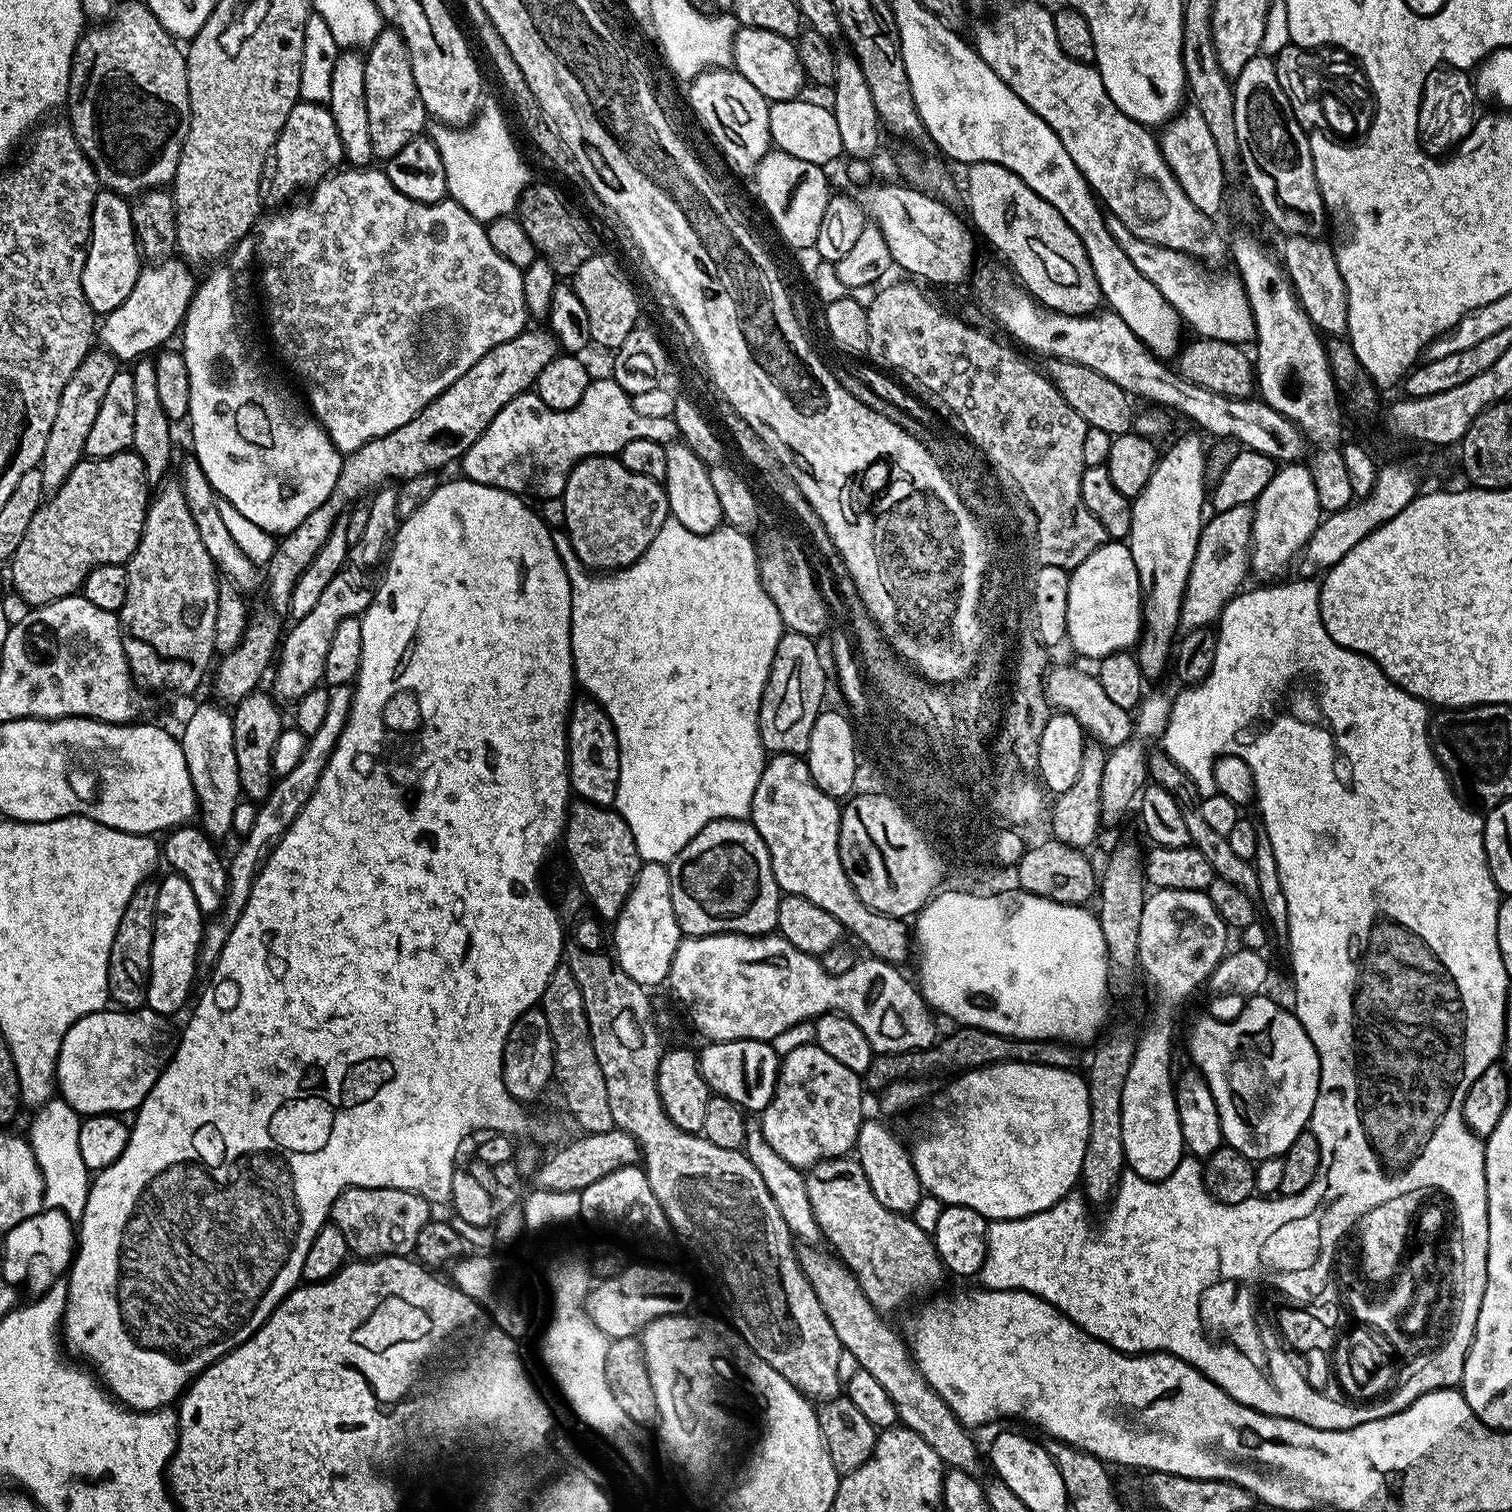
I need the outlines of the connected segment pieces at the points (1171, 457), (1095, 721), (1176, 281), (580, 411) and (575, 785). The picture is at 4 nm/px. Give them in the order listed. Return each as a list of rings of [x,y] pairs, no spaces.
[[[1196,436],[1182,437],[1165,456],[1163,453],[1157,459],[1146,486],[1132,500],[1132,521],[1126,543],[1134,558],[1142,593],[1138,659],[1140,669],[1148,678],[1169,671],[1174,641],[1180,628],[1186,582],[1190,578],[1190,566],[1198,550],[1202,521],[1206,516],[1206,448],[1200,445],[1201,437]]]
[[[1068,664],[1049,667],[1044,677],[1045,698],[1048,699],[1053,709],[1069,712],[1073,718],[1084,727],[1085,733],[1095,743],[1103,744],[1105,749],[1111,750],[1122,746],[1133,739],[1132,716],[1129,709],[1117,706],[1112,699],[1102,690],[1099,679],[1088,672],[1079,672]]]
[[[1109,215],[1107,221],[1110,234],[1118,242],[1118,246],[1122,246],[1126,258],[1130,258],[1130,262],[1138,266],[1138,271],[1150,278],[1154,286],[1158,286],[1158,294],[1162,294],[1162,298],[1166,298],[1166,302],[1174,306],[1181,321],[1187,327],[1189,324],[1196,331],[1197,337],[1205,340],[1225,340],[1227,344],[1241,346],[1247,345],[1247,340],[1248,343],[1255,341],[1256,323],[1239,276],[1211,276],[1201,261],[1192,259],[1185,252],[1151,244],[1130,234],[1130,230],[1126,230],[1126,226],[1122,226],[1120,219],[1114,215]]]
[[[612,378],[606,380],[593,379],[589,383],[586,394],[582,394],[582,402],[570,410],[554,410],[548,408],[535,391],[529,390],[516,396],[498,414],[494,414],[494,422],[482,430],[478,442],[474,442],[460,457],[459,467],[464,467],[463,475],[469,480],[485,484],[491,488],[501,488],[507,492],[532,496],[563,497],[566,478],[572,473],[572,467],[586,456],[616,456],[626,446],[626,442],[634,442],[634,438],[650,438],[650,442],[662,445],[673,443],[680,436],[676,421],[671,415],[647,416],[638,414],[632,405],[632,397],[624,392],[622,386]]]
[[[591,698],[577,699],[568,709],[568,767],[570,788],[579,799],[612,808],[620,773],[618,738],[604,706]]]

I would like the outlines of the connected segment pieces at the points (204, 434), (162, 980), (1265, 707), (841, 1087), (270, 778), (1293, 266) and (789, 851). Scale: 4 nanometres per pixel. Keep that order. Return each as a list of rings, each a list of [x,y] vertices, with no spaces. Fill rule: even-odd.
[[[220,268],[199,281],[184,316],[182,351],[186,374],[190,374],[190,406],[187,419],[192,420],[194,459],[202,466],[210,486],[221,500],[228,500],[254,526],[273,534],[294,531],[334,490],[345,457],[334,446],[326,430],[296,396],[283,392],[268,380],[254,353],[248,349],[244,328],[240,325],[240,308],[236,305],[236,280],[228,268]]]
[[[168,874],[158,885],[152,968],[149,970],[146,1004],[158,1015],[172,1018],[192,992],[192,979],[198,973],[196,955],[200,952],[206,916],[201,912],[198,898],[194,898],[194,890],[190,890],[190,882],[186,882],[186,878]]]
[[[1295,578],[1289,584],[1285,582],[1276,582],[1271,586],[1256,586],[1260,588],[1252,588],[1241,591],[1233,600],[1228,603],[1224,612],[1221,614],[1218,621],[1218,631],[1216,632],[1217,654],[1214,655],[1213,668],[1210,670],[1207,678],[1199,684],[1181,687],[1181,692],[1177,694],[1176,700],[1171,701],[1170,707],[1166,713],[1168,725],[1164,728],[1164,748],[1163,755],[1168,756],[1183,770],[1191,775],[1197,793],[1201,797],[1217,795],[1216,783],[1214,782],[1214,774],[1212,768],[1216,764],[1219,756],[1237,756],[1242,758],[1242,762],[1246,762],[1246,766],[1250,766],[1252,777],[1256,783],[1255,803],[1260,803],[1260,812],[1264,815],[1264,820],[1268,824],[1273,824],[1274,827],[1280,828],[1284,824],[1284,836],[1278,834],[1270,835],[1270,846],[1274,850],[1274,862],[1278,862],[1278,878],[1282,882],[1282,894],[1286,894],[1286,914],[1288,915],[1288,935],[1286,943],[1292,947],[1292,980],[1296,983],[1296,1008],[1294,1007],[1294,1015],[1300,1019],[1300,1025],[1306,1030],[1306,1034],[1310,1038],[1310,1042],[1314,1046],[1314,1050],[1318,1054],[1318,1062],[1320,1063],[1320,1085],[1318,1086],[1318,1098],[1314,1102],[1314,1110],[1312,1111],[1312,1119],[1310,1121],[1310,1131],[1318,1138],[1318,1146],[1320,1147],[1320,1169],[1314,1178],[1314,1182],[1310,1182],[1310,1186],[1306,1186],[1306,1190],[1302,1190],[1302,1194],[1297,1196],[1280,1196],[1279,1198],[1253,1198],[1246,1202],[1238,1202],[1237,1204],[1223,1204],[1218,1202],[1215,1196],[1211,1196],[1208,1192],[1208,1187],[1204,1185],[1204,1170],[1201,1161],[1197,1157],[1188,1154],[1184,1159],[1178,1162],[1178,1170],[1174,1170],[1174,1174],[1170,1174],[1170,1178],[1165,1180],[1144,1180],[1138,1174],[1132,1171],[1125,1171],[1120,1177],[1120,1185],[1116,1188],[1116,1194],[1111,1201],[1110,1207],[1107,1209],[1108,1217],[1104,1220],[1104,1225],[1101,1228],[1095,1228],[1088,1221],[1089,1205],[1086,1203],[1083,1195],[1069,1194],[1061,1198],[1055,1206],[1047,1208],[1044,1212],[1035,1212],[1029,1216],[1023,1216],[1017,1220],[992,1220],[988,1226],[988,1253],[984,1259],[984,1264],[980,1267],[978,1276],[979,1279],[984,1279],[983,1287],[990,1288],[1010,1288],[1017,1292],[1029,1292],[1035,1296],[1039,1296],[1041,1300],[1048,1304],[1053,1304],[1059,1312],[1064,1313],[1072,1323],[1078,1325],[1086,1334],[1090,1334],[1095,1340],[1100,1340],[1103,1344],[1108,1344],[1111,1348],[1116,1348],[1120,1352],[1129,1354],[1151,1354],[1153,1352],[1169,1352],[1171,1356],[1176,1356],[1182,1362],[1186,1362],[1190,1366],[1194,1366],[1206,1378],[1210,1378],[1210,1382],[1214,1382],[1226,1394],[1230,1394],[1230,1398],[1234,1398],[1234,1402],[1238,1402],[1247,1408],[1253,1408],[1255,1412],[1261,1412],[1267,1416],[1281,1416],[1282,1418],[1290,1418],[1302,1422],[1306,1426],[1314,1426],[1322,1430],[1346,1430],[1354,1426],[1362,1426],[1362,1422],[1370,1422],[1378,1418],[1386,1418],[1395,1412],[1401,1412],[1409,1408],[1414,1401],[1422,1398],[1422,1394],[1433,1392],[1439,1388],[1454,1388],[1457,1387],[1464,1379],[1464,1367],[1466,1366],[1466,1354],[1470,1350],[1470,1346],[1474,1342],[1474,1330],[1478,1326],[1478,1310],[1482,1310],[1482,1294],[1486,1294],[1486,1250],[1488,1249],[1488,1215],[1486,1214],[1486,1162],[1484,1161],[1484,1140],[1476,1136],[1475,1133],[1468,1128],[1463,1116],[1463,1102],[1467,1096],[1467,1091],[1470,1090],[1471,1084],[1482,1075],[1487,1067],[1495,1065],[1501,1059],[1502,1047],[1504,1044],[1504,1007],[1510,998],[1508,992],[1508,984],[1510,977],[1506,974],[1506,966],[1502,966],[1502,954],[1498,954],[1498,906],[1502,899],[1502,893],[1496,887],[1494,878],[1490,874],[1490,866],[1486,858],[1486,850],[1484,849],[1484,816],[1479,811],[1467,807],[1463,800],[1452,791],[1452,786],[1448,782],[1448,775],[1444,773],[1444,767],[1436,760],[1436,755],[1432,752],[1432,744],[1428,740],[1428,722],[1430,719],[1430,708],[1425,701],[1419,700],[1416,696],[1411,696],[1406,690],[1402,690],[1392,680],[1388,679],[1388,675],[1382,671],[1375,662],[1368,656],[1358,654],[1354,650],[1346,650],[1342,646],[1338,646],[1338,642],[1334,642],[1334,638],[1330,638],[1330,634],[1326,634],[1326,626],[1322,626],[1322,618],[1320,617],[1320,585],[1312,578]],[[1419,1184],[1441,1184],[1442,1187],[1448,1188],[1448,1192],[1452,1192],[1452,1196],[1456,1196],[1456,1219],[1454,1225],[1457,1226],[1461,1233],[1459,1234],[1460,1242],[1460,1289],[1462,1290],[1461,1309],[1456,1313],[1454,1330],[1450,1332],[1450,1338],[1443,1346],[1443,1351],[1440,1351],[1440,1356],[1436,1356],[1436,1360],[1431,1360],[1427,1366],[1422,1366],[1422,1371],[1416,1372],[1416,1376],[1412,1376],[1412,1380],[1408,1380],[1408,1384],[1404,1384],[1404,1388],[1400,1392],[1396,1392],[1396,1396],[1392,1396],[1392,1400],[1388,1400],[1384,1404],[1376,1404],[1376,1408],[1356,1408],[1350,1406],[1345,1401],[1334,1401],[1331,1395],[1320,1391],[1319,1388],[1310,1386],[1310,1382],[1306,1382],[1306,1378],[1298,1371],[1297,1365],[1292,1365],[1293,1357],[1289,1355],[1283,1347],[1275,1346],[1276,1348],[1268,1348],[1268,1344],[1264,1341],[1264,1336],[1260,1333],[1260,1324],[1256,1321],[1256,1308],[1252,1305],[1252,1287],[1259,1280],[1265,1280],[1268,1284],[1273,1284],[1278,1291],[1281,1292],[1281,1297],[1287,1296],[1312,1296],[1312,1292],[1321,1292],[1324,1289],[1324,1279],[1326,1274],[1332,1272],[1332,1262],[1336,1259],[1336,1247],[1340,1241],[1340,1232],[1344,1232],[1344,1228],[1348,1228],[1348,1224],[1352,1224],[1352,1220],[1356,1220],[1356,1216],[1360,1216],[1360,1212],[1364,1212],[1364,1208],[1372,1208],[1372,1204],[1380,1204],[1380,1200],[1388,1200],[1388,1196],[1397,1196],[1400,1192],[1408,1192],[1408,1188],[1417,1188]]]
[[[813,1042],[783,1053],[773,1098],[759,1113],[758,1123],[770,1146],[790,1166],[807,1170],[819,1160],[847,1156],[855,1149],[858,1130],[866,1119],[864,1096],[861,1073],[842,1066]]]
[[[264,690],[251,692],[246,698],[242,698],[239,704],[235,705],[232,716],[234,758],[238,758],[240,791],[253,802],[263,802],[272,789],[274,783],[272,752],[278,745],[278,738],[286,727],[286,721],[280,717],[279,706],[281,707],[281,705],[271,695],[269,696],[264,693]]]
[[[1292,234],[1284,244],[1282,263],[1284,270],[1292,281],[1292,289],[1306,310],[1310,322],[1321,333],[1332,338],[1340,338],[1348,331],[1348,295],[1338,270],[1336,254],[1331,243],[1324,238]]]
[[[788,752],[773,755],[762,770],[762,778],[758,778],[758,786],[754,790],[750,823],[762,834],[762,842],[766,842],[766,850],[770,850],[770,862],[774,870],[774,878],[778,882],[781,893],[800,895],[814,902],[814,906],[822,906],[826,914],[834,914],[838,922],[849,933],[853,932],[866,947],[871,955],[888,964],[903,965],[908,951],[913,951],[914,936],[903,919],[887,916],[868,908],[862,898],[850,886],[850,878],[842,866],[842,858],[838,850],[838,834],[840,833],[841,805],[837,797],[828,796],[814,782],[808,769],[808,761],[803,755],[792,756]]]

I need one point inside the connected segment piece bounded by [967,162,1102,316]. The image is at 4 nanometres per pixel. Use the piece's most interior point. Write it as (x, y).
(1049, 259)

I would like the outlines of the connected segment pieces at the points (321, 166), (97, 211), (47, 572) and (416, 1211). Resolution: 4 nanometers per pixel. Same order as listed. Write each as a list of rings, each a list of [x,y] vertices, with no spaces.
[[[297,102],[290,110],[290,118],[286,118],[284,128],[276,140],[274,149],[274,168],[276,173],[271,173],[272,192],[276,196],[292,196],[299,188],[315,189],[321,180],[333,175],[345,163],[342,138],[338,138],[338,126],[334,126],[332,112],[323,104],[309,104]]]
[[[100,190],[96,193],[96,201],[92,207],[92,229],[88,239],[88,253],[86,254],[86,266],[82,270],[82,290],[86,294],[86,302],[97,314],[113,312],[134,290],[134,282],[138,282],[142,271],[142,257],[140,245],[136,242],[136,231],[132,225],[132,209],[129,201],[117,192]]]
[[[134,451],[119,452],[113,456],[98,456],[95,458],[85,458],[74,466],[74,470],[70,470],[70,474],[66,478],[66,482],[62,482],[62,486],[58,491],[51,493],[40,505],[40,509],[34,514],[34,519],[30,521],[30,527],[26,529],[26,538],[22,538],[22,546],[18,546],[18,550],[13,554],[10,561],[12,567],[12,584],[16,587],[16,592],[25,600],[25,605],[39,606],[41,604],[49,604],[63,596],[71,596],[81,591],[84,579],[88,577],[92,569],[97,568],[100,564],[123,564],[127,565],[128,559],[134,554],[134,550],[138,546],[138,542],[144,533],[144,519],[148,513],[148,505],[150,503],[150,485],[148,476],[144,473],[144,463],[142,458],[138,458],[138,454]]]
[[[347,1188],[334,1198],[331,1223],[342,1230],[349,1253],[356,1258],[408,1256],[418,1233],[430,1219],[430,1205],[418,1194],[397,1188]]]

